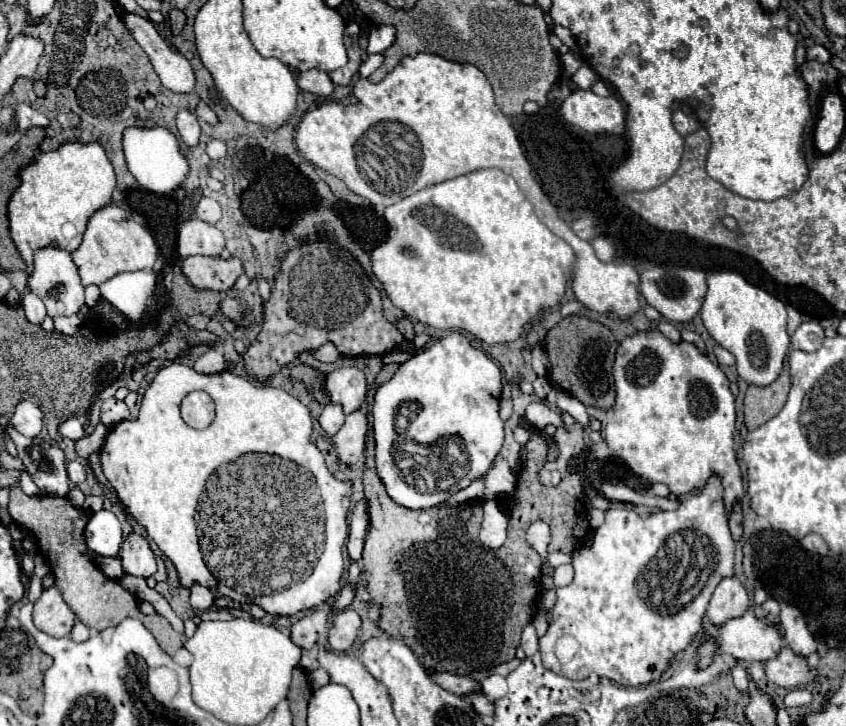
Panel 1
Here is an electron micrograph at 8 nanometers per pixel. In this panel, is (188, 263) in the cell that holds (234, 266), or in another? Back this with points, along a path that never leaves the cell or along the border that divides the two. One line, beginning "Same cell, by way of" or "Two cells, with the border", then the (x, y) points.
Same cell, by way of (211, 262)

